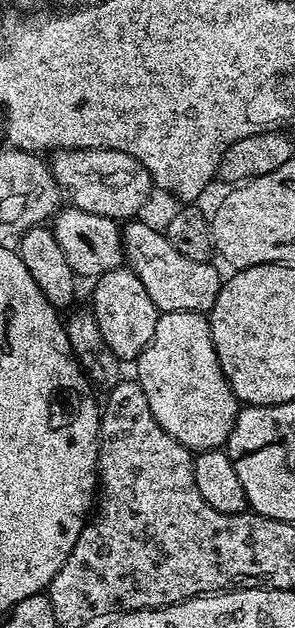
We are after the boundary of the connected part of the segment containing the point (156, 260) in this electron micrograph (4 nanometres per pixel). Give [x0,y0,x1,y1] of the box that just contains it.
[122,220,222,312]

